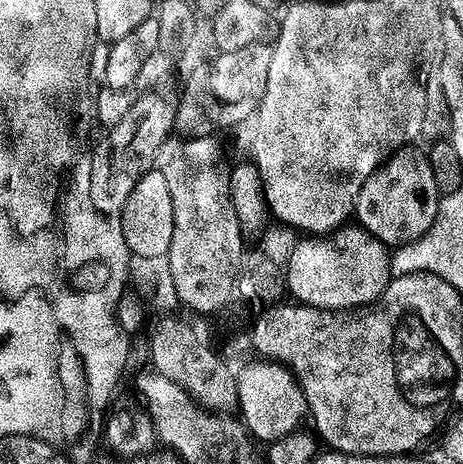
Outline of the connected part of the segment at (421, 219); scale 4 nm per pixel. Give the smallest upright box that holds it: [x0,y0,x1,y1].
[353,146,440,246]

